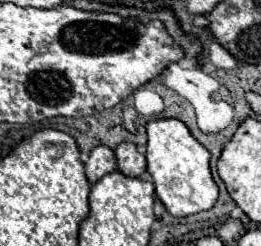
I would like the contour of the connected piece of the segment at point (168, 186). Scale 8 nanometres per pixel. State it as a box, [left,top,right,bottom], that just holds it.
[147,118,219,216]

